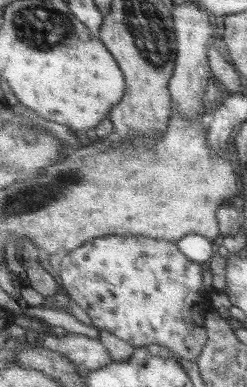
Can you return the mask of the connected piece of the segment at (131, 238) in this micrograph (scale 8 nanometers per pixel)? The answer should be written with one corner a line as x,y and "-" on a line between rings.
107,235
88,241
70,251
61,261
59,279
70,299
87,313
94,327
109,330
135,348
158,343
167,347
176,356
195,362
207,341
204,315
209,305
209,299
205,299
203,295
203,277
199,275
199,271
201,265
183,255
175,241
144,235

